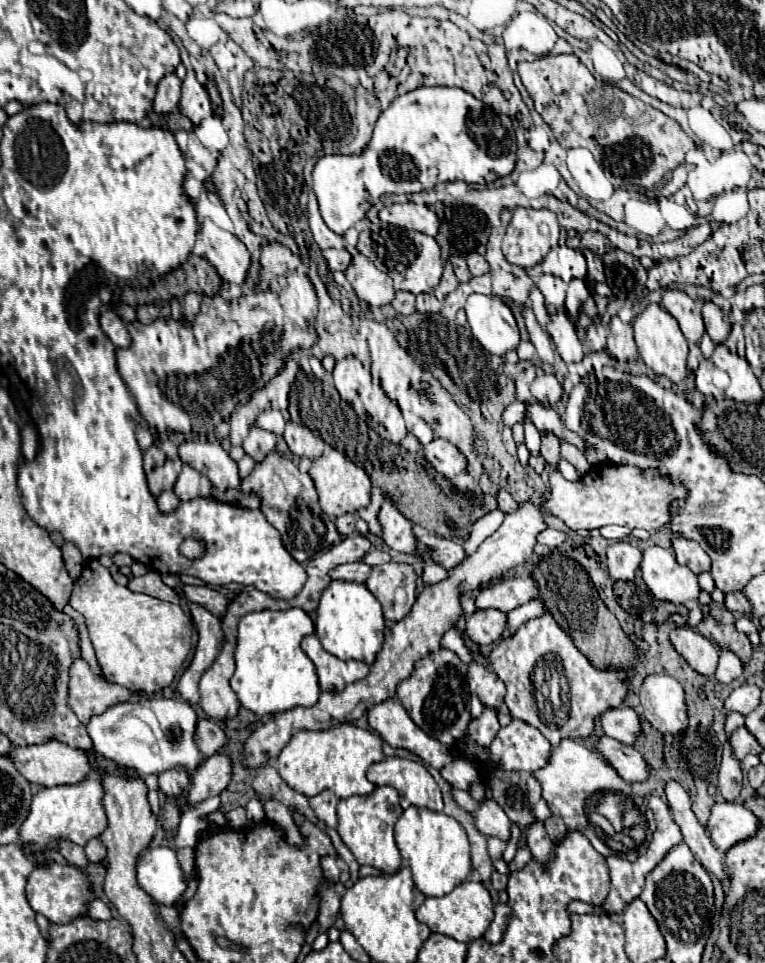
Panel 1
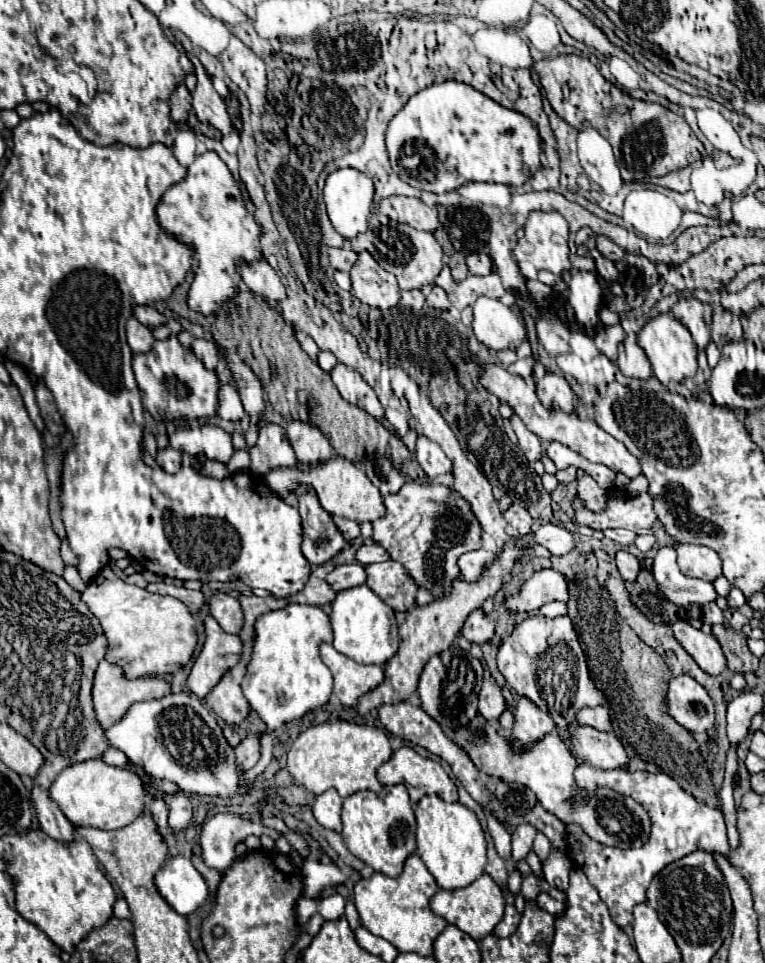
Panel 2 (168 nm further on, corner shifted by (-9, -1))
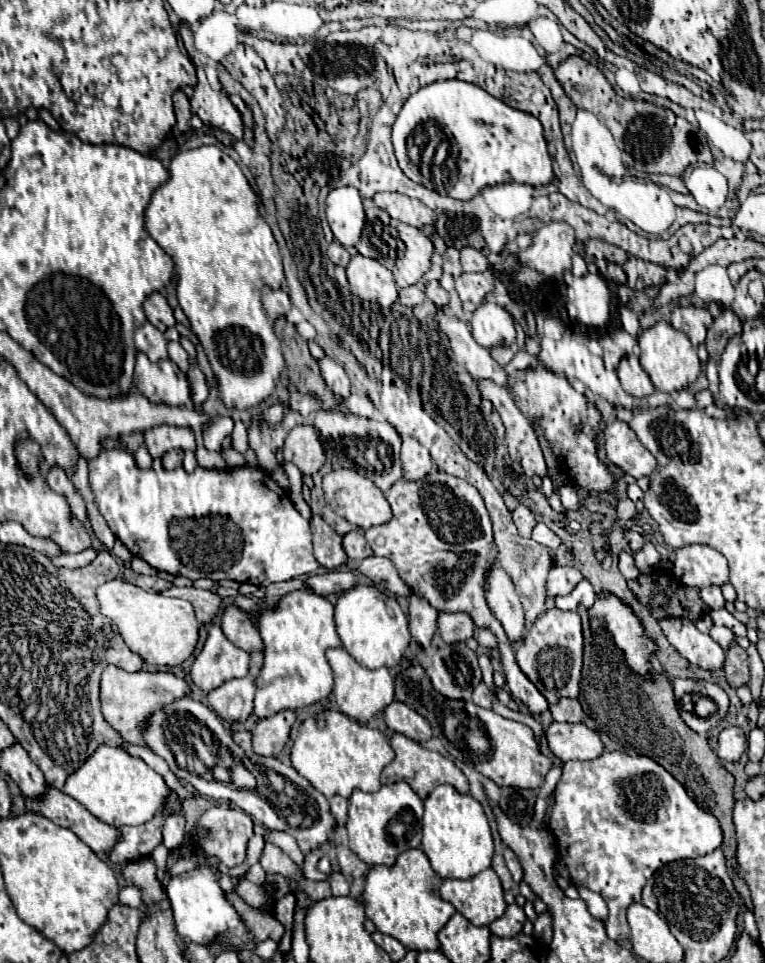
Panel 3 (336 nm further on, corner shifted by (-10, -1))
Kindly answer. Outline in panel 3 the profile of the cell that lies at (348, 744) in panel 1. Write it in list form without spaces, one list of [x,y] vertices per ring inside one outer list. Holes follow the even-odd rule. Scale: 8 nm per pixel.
[[[323,710],[311,718],[307,718],[299,726],[299,734],[291,748],[293,768],[305,776],[325,798],[335,794],[349,798],[355,788],[363,792],[375,792],[381,788],[379,776],[381,770],[395,758],[391,744],[385,734],[379,730],[371,730],[361,726],[359,722],[347,718],[335,710]]]

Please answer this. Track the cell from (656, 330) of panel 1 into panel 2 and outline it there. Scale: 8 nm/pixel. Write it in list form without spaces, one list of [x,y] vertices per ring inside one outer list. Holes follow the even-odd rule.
[[[670,312],[658,314],[656,318],[652,318],[640,330],[638,344],[648,354],[648,360],[652,364],[652,374],[656,374],[656,378],[662,384],[682,382],[686,378],[692,378],[696,374],[696,370],[698,370],[697,346],[695,346],[694,340],[690,338],[690,332],[686,330],[686,326],[682,326],[682,322],[678,322],[674,318],[674,314],[670,314]]]

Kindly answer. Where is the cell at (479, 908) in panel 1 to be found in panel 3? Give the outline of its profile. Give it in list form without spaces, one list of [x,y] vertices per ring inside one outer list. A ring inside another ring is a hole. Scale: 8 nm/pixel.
[[[493,868],[479,872],[467,880],[445,880],[441,886],[441,898],[451,902],[471,924],[491,924],[503,916],[507,904],[503,900],[503,888]]]

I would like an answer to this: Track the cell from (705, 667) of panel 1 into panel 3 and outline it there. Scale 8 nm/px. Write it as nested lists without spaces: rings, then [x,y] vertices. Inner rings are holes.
[[[663,618],[659,626],[675,650],[691,664],[703,670],[717,670],[723,666],[723,648],[709,634],[699,632],[689,618]]]

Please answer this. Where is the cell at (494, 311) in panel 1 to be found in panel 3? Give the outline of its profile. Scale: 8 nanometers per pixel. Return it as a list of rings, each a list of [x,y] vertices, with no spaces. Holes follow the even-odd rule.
[[[483,302],[473,312],[471,326],[473,338],[477,340],[477,344],[485,348],[511,346],[515,342],[515,328],[511,314],[493,302]]]

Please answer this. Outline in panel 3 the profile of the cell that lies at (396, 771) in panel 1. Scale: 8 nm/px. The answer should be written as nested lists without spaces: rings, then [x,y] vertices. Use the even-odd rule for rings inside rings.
[[[393,734],[393,736],[389,738],[389,742],[391,742],[391,748],[395,750],[395,760],[393,760],[389,766],[383,768],[383,772],[381,772],[381,780],[383,780],[383,782],[391,784],[391,782],[395,782],[395,780],[403,780],[403,782],[407,782],[407,784],[417,792],[417,796],[419,796],[421,800],[425,800],[425,798],[429,796],[429,792],[431,792],[433,788],[437,788],[439,784],[451,784],[451,786],[455,786],[461,794],[467,794],[467,792],[469,792],[469,782],[467,782],[465,774],[455,766],[453,760],[441,756],[439,752],[433,752],[433,750],[423,748],[421,744],[417,744],[415,740],[407,738],[405,734]]]

